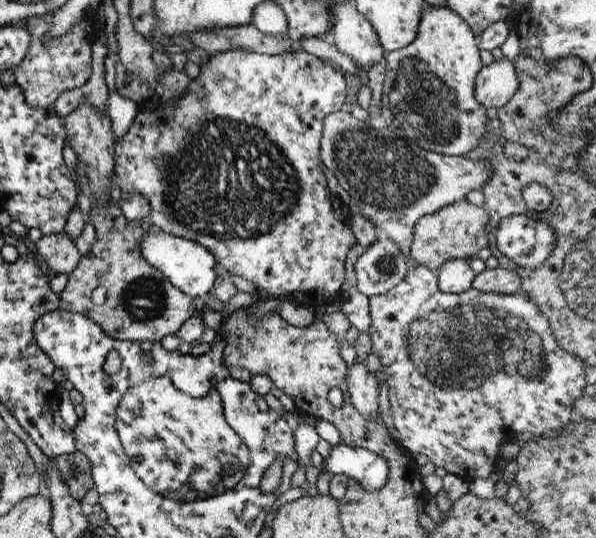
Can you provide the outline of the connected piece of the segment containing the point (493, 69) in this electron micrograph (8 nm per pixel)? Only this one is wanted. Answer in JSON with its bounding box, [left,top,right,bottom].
[474,59,517,108]

